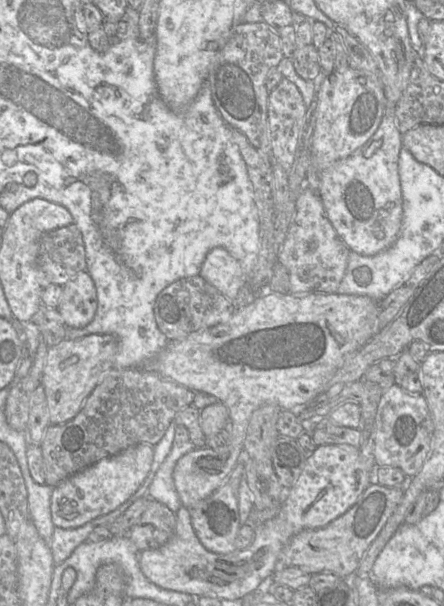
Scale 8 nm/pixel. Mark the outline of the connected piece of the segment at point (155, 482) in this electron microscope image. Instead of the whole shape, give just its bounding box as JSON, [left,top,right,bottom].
[147,441,197,514]

